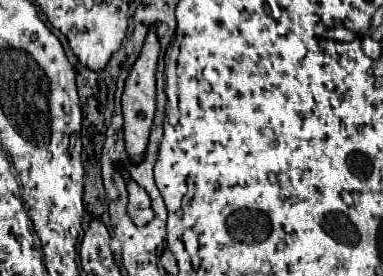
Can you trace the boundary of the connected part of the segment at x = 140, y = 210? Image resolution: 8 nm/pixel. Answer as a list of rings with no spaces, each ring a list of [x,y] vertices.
[[[127,180],[127,190],[129,190],[129,206],[127,212],[133,220],[133,224],[137,224],[139,228],[149,224],[153,220],[153,210],[151,210],[151,200],[149,194],[139,188],[133,180]]]

